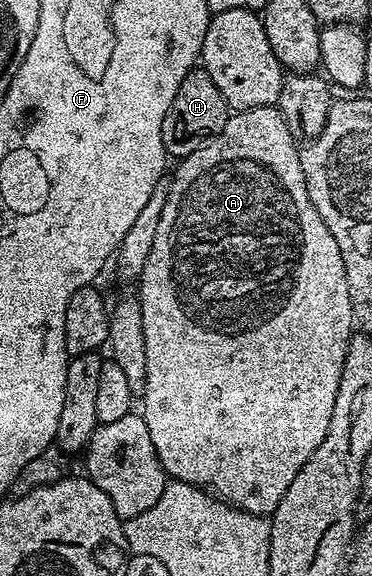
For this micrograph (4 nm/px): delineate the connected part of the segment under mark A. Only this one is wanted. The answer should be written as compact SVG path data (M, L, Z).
M276 106L234 111L218 136L212 136L206 144L199 146L199 150L184 157L178 164L181 165L173 180L168 181L169 193L159 218L159 230L155 230L151 254L147 254L139 277L143 342L147 342L145 405L142 408L140 405L139 415L147 422L151 443L155 446L155 454L159 454L166 477L204 488L232 507L268 517L279 506L283 494L287 494L287 486L295 482L295 474L303 470L307 458L319 450L319 442L327 438L327 426L331 426L331 410L335 410L343 358L355 331L343 254L339 254L339 242L331 238L327 222L319 218L319 210L315 210L307 194L298 141Z

